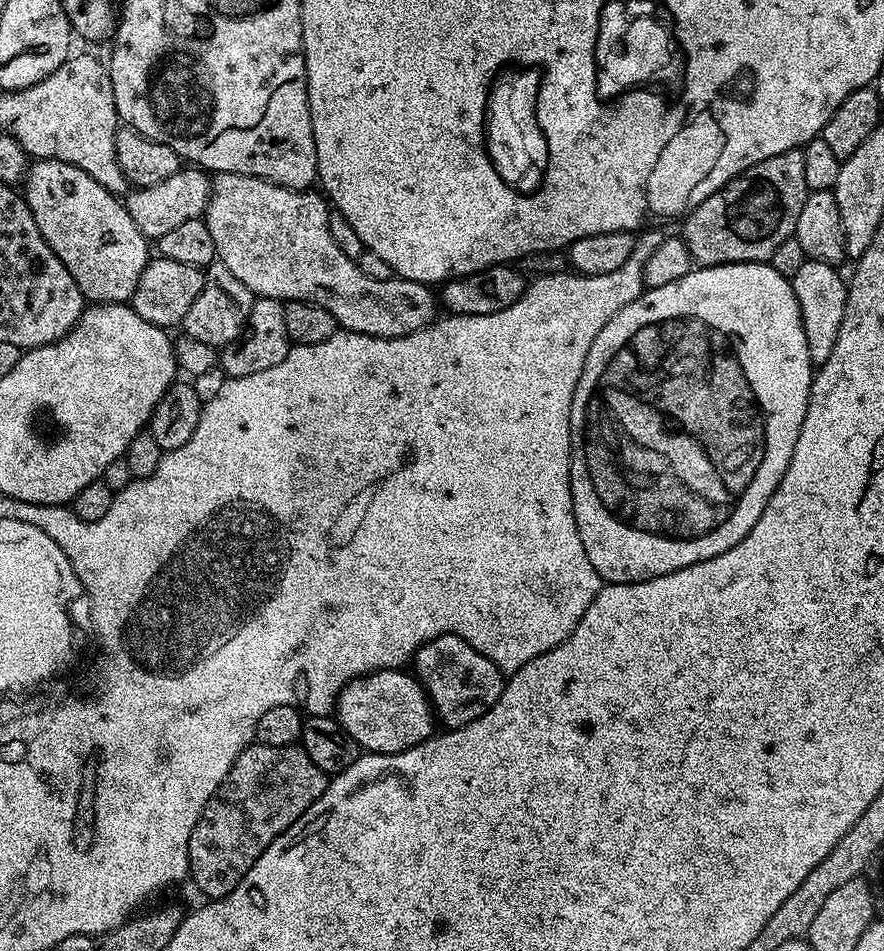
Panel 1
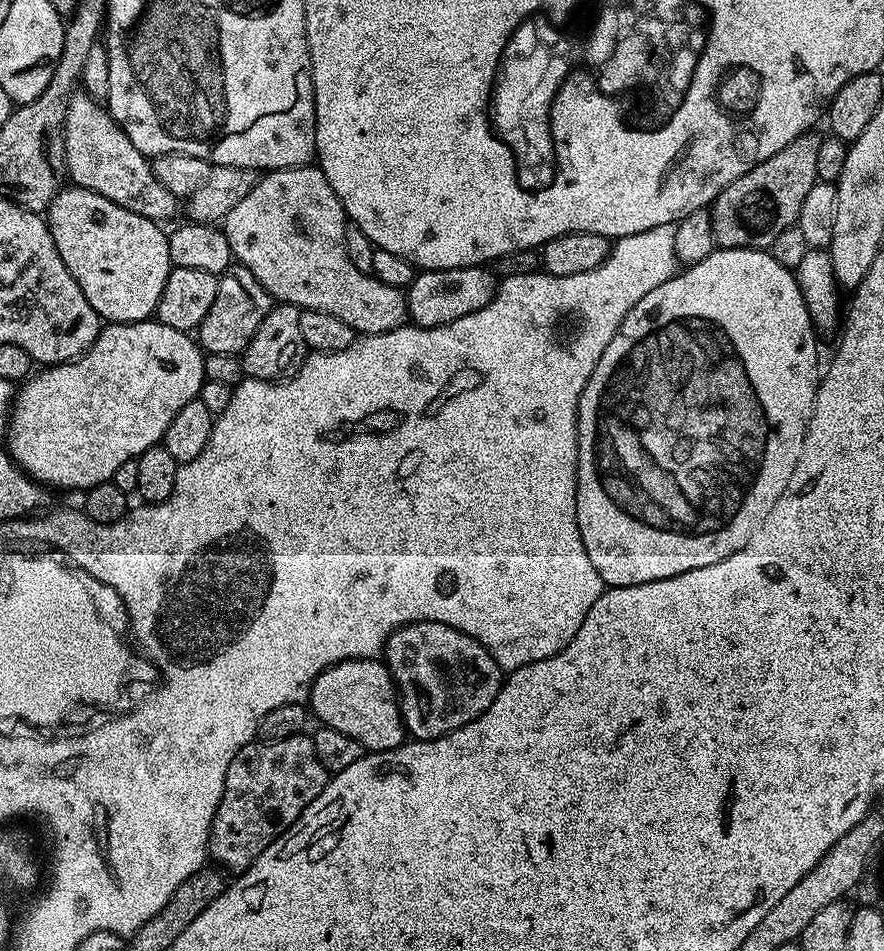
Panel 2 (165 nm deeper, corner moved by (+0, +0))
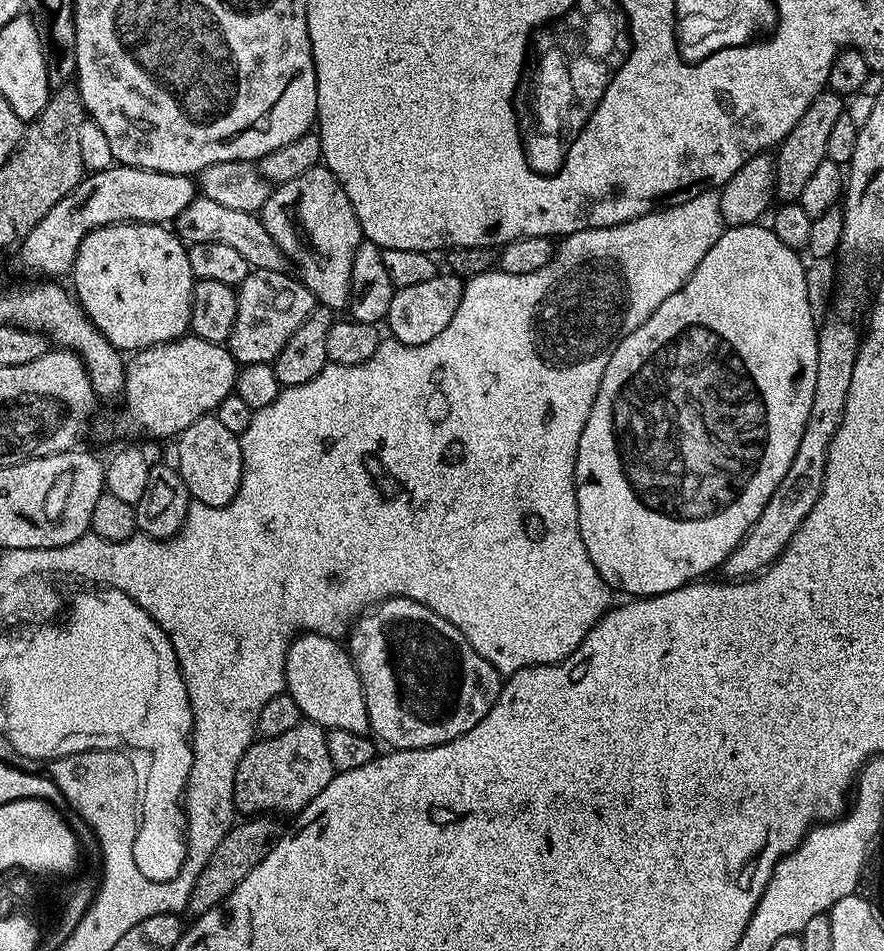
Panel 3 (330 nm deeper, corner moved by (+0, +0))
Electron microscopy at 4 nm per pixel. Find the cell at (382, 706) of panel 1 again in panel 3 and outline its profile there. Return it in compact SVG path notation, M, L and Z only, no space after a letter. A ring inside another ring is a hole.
M316 632L297 635L288 645L284 659L284 687L287 695L298 702L303 719L313 720L326 730L354 730L354 734L369 731L362 682L347 647L339 639L320 636Z

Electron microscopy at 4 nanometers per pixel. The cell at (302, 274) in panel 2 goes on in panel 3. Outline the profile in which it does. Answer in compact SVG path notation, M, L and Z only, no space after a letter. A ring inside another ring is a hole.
M317 166L306 170L302 178L294 178L294 182L275 185L258 215L266 226L266 234L278 242L294 265L295 275L315 294L317 301L333 310L347 309L352 265L348 236L359 237L361 231L354 206L350 206L346 190L342 190L331 170Z

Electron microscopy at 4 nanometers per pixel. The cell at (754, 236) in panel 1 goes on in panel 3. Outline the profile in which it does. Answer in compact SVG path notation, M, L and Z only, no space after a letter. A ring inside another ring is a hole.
M831 90L819 92L814 102L806 106L806 114L802 114L794 130L790 130L790 134L778 145L774 159L776 161L776 196L781 201L795 201L799 197L802 186L806 186L806 182L814 174L814 170L818 170L818 166L822 166L822 162L828 159L826 145L830 143L830 130L834 122L838 122L838 118L845 115L844 104L846 104L845 97L839 96L837 92Z

